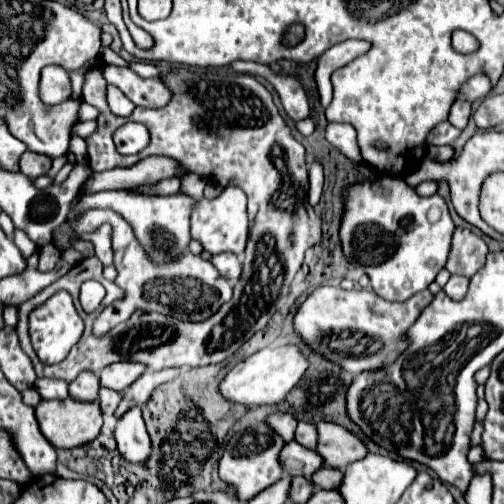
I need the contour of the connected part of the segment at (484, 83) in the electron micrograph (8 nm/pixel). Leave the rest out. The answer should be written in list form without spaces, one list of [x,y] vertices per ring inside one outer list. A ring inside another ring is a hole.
[[[478,74],[463,84],[458,92],[457,100],[468,100],[470,102],[484,98],[491,89],[487,76]]]

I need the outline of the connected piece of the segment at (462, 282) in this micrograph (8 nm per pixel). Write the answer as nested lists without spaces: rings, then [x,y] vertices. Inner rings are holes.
[[[451,276],[443,290],[445,290],[445,294],[447,294],[451,300],[461,300],[461,298],[467,294],[468,287],[469,278],[465,276]]]

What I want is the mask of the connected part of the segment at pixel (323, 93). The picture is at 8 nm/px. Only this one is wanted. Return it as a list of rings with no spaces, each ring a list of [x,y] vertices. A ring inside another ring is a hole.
[[[345,40],[341,44],[331,46],[319,60],[317,60],[317,70],[315,70],[315,82],[320,97],[321,105],[326,108],[333,96],[333,87],[331,75],[337,68],[349,64],[351,60],[355,60],[357,56],[365,54],[371,48],[371,44],[367,40]]]

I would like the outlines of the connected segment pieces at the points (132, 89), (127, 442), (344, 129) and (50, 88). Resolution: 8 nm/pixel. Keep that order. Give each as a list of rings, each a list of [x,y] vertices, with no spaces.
[[[103,66],[103,78],[119,86],[133,104],[143,108],[161,108],[171,100],[171,92],[161,80],[141,78],[127,66]]]
[[[129,408],[115,426],[115,440],[121,450],[121,454],[131,460],[141,464],[143,460],[149,458],[151,452],[151,440],[145,430],[145,422],[141,416],[141,408]]]
[[[330,122],[325,130],[325,137],[335,148],[339,148],[349,160],[363,164],[361,148],[357,144],[357,132],[351,124]]]
[[[55,64],[43,68],[39,96],[45,104],[61,104],[63,100],[67,100],[71,96],[71,82],[67,70]]]

